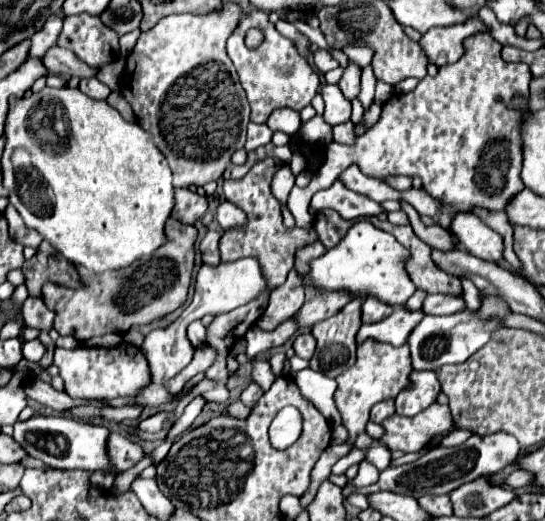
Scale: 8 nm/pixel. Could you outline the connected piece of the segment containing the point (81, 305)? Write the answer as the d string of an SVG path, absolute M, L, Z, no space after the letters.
M169 218L165 224L165 244L159 246L151 256L139 258L131 266L111 270L107 274L95 274L85 266L77 266L81 288L65 288L51 282L43 284L43 302L55 312L53 328L61 336L75 336L77 340L85 342L93 336L103 336L109 332L125 334L131 326L143 326L175 312L187 298L193 274L195 238L197 230L193 226Z

